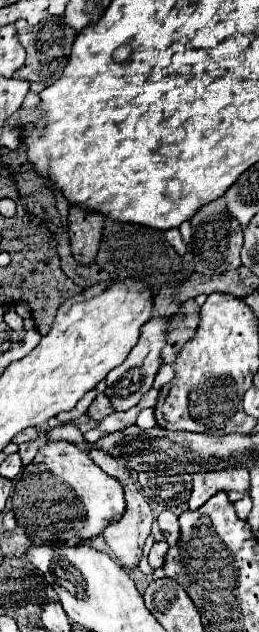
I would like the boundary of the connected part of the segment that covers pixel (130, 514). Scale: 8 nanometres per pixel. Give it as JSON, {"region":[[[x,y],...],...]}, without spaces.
{"region":[[[88,448],[88,454],[90,454],[90,458],[92,458],[98,466],[102,466],[104,472],[108,472],[110,476],[116,476],[116,478],[120,480],[120,484],[124,486],[124,492],[126,492],[126,512],[124,512],[122,520],[118,520],[118,522],[114,522],[114,524],[108,524],[108,526],[106,526],[106,530],[104,530],[104,540],[106,540],[110,552],[112,552],[112,558],[116,558],[128,572],[132,572],[134,568],[138,568],[138,562],[140,562],[140,558],[142,558],[144,542],[146,542],[146,538],[150,536],[150,528],[152,528],[152,524],[154,524],[154,512],[150,510],[150,506],[148,506],[148,502],[144,500],[144,496],[136,490],[136,484],[134,484],[134,480],[130,478],[130,474],[126,472],[126,468],[124,468],[122,464],[118,464],[116,458],[112,458],[112,456],[108,456],[108,454],[96,450],[96,448]]]}

